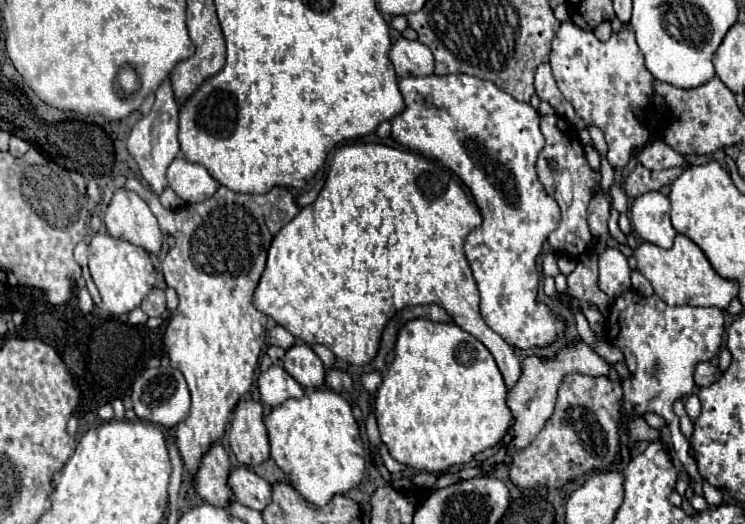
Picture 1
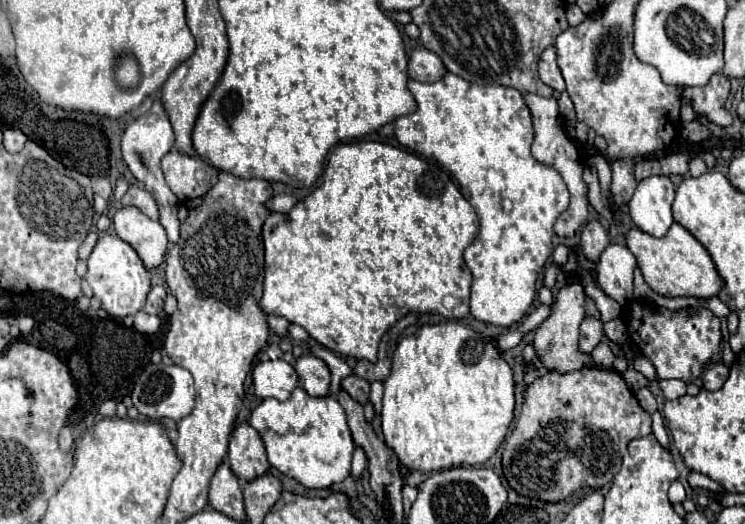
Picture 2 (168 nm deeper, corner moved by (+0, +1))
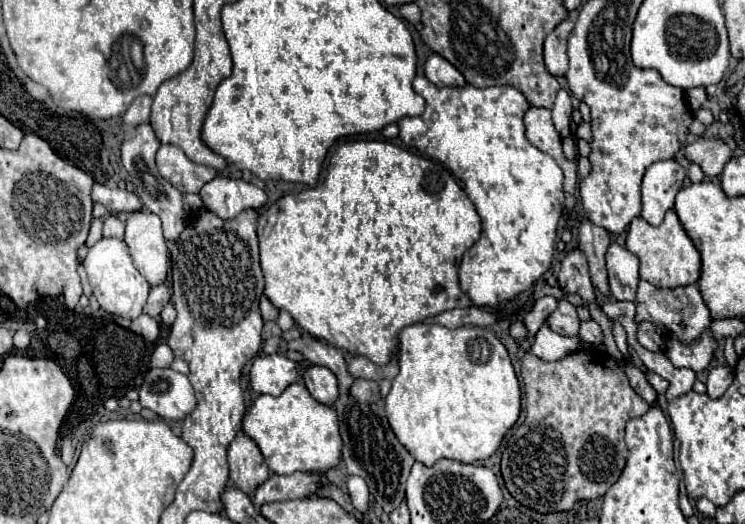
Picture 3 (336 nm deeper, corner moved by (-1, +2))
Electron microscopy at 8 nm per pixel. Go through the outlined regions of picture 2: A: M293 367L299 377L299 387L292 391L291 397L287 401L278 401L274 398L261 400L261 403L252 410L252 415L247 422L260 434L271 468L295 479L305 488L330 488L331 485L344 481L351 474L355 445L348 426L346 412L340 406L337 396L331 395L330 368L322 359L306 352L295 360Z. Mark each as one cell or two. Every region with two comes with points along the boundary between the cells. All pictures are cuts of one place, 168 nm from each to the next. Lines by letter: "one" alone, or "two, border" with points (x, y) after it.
A: two, border (299, 386), (312, 396), (330, 395)

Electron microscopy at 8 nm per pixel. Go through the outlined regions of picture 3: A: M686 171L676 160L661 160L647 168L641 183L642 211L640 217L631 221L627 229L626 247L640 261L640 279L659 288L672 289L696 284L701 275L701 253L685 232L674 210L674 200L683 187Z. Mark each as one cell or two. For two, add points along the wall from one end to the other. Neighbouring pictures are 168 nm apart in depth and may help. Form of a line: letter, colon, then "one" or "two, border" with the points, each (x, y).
A: two, border (673, 209), (671, 208), (665, 214), (661, 223), (655, 226), (650, 225), (640, 217)

